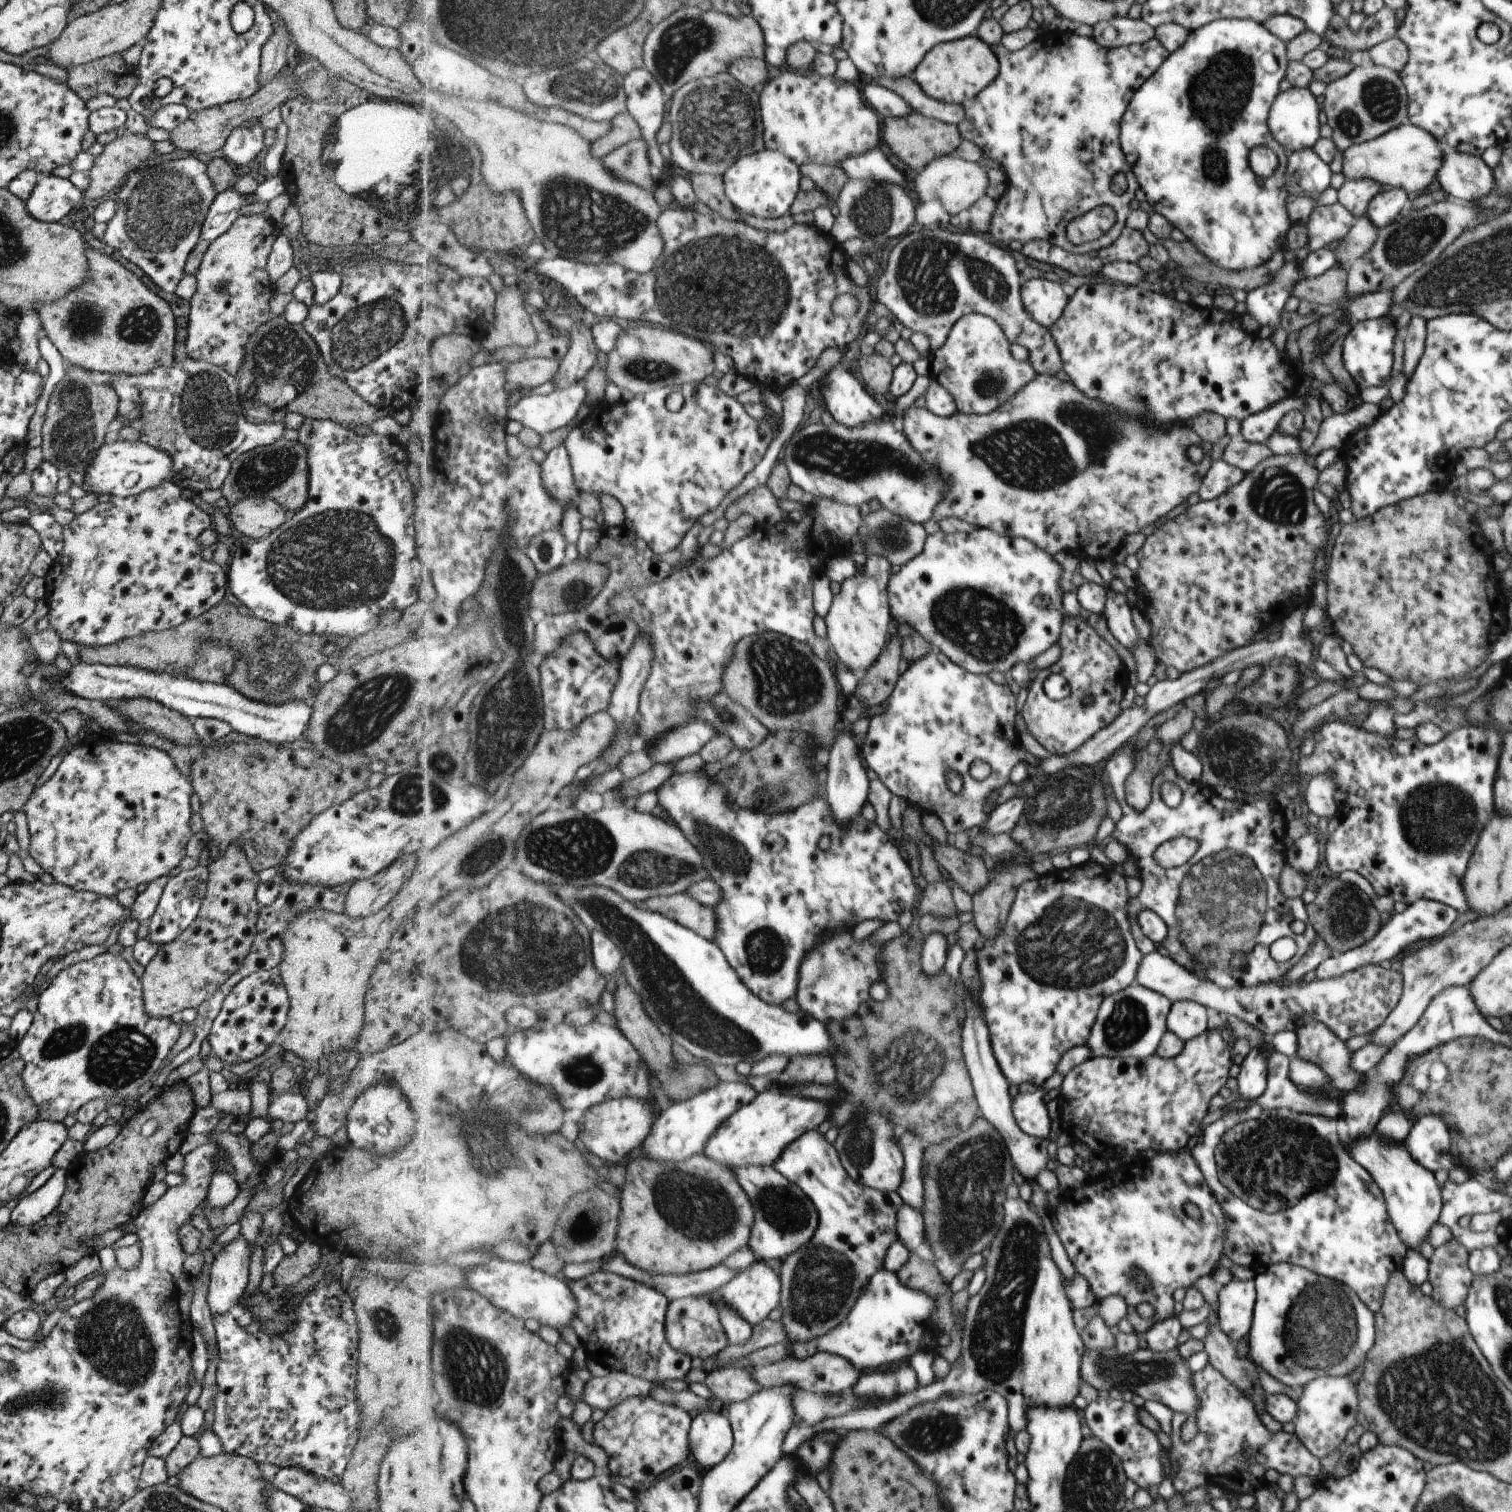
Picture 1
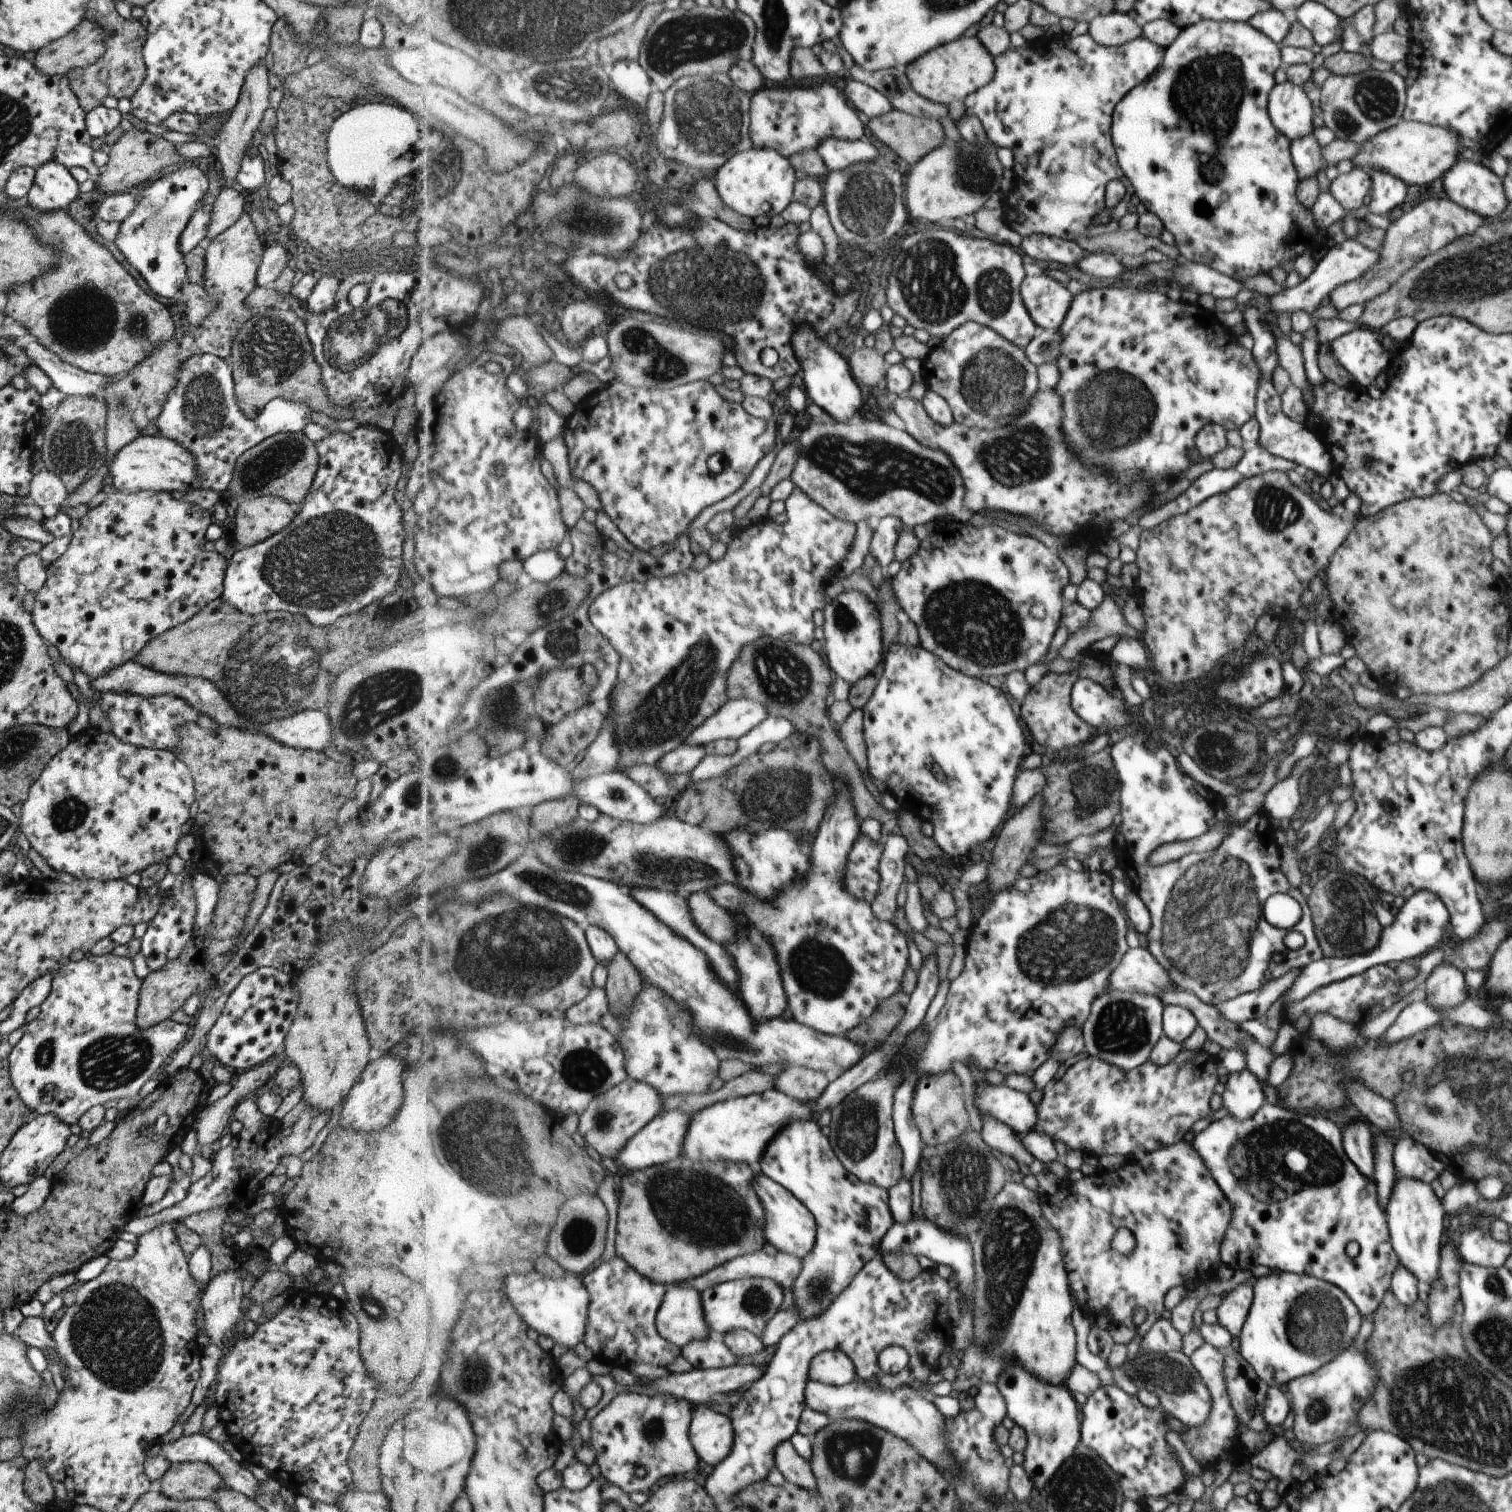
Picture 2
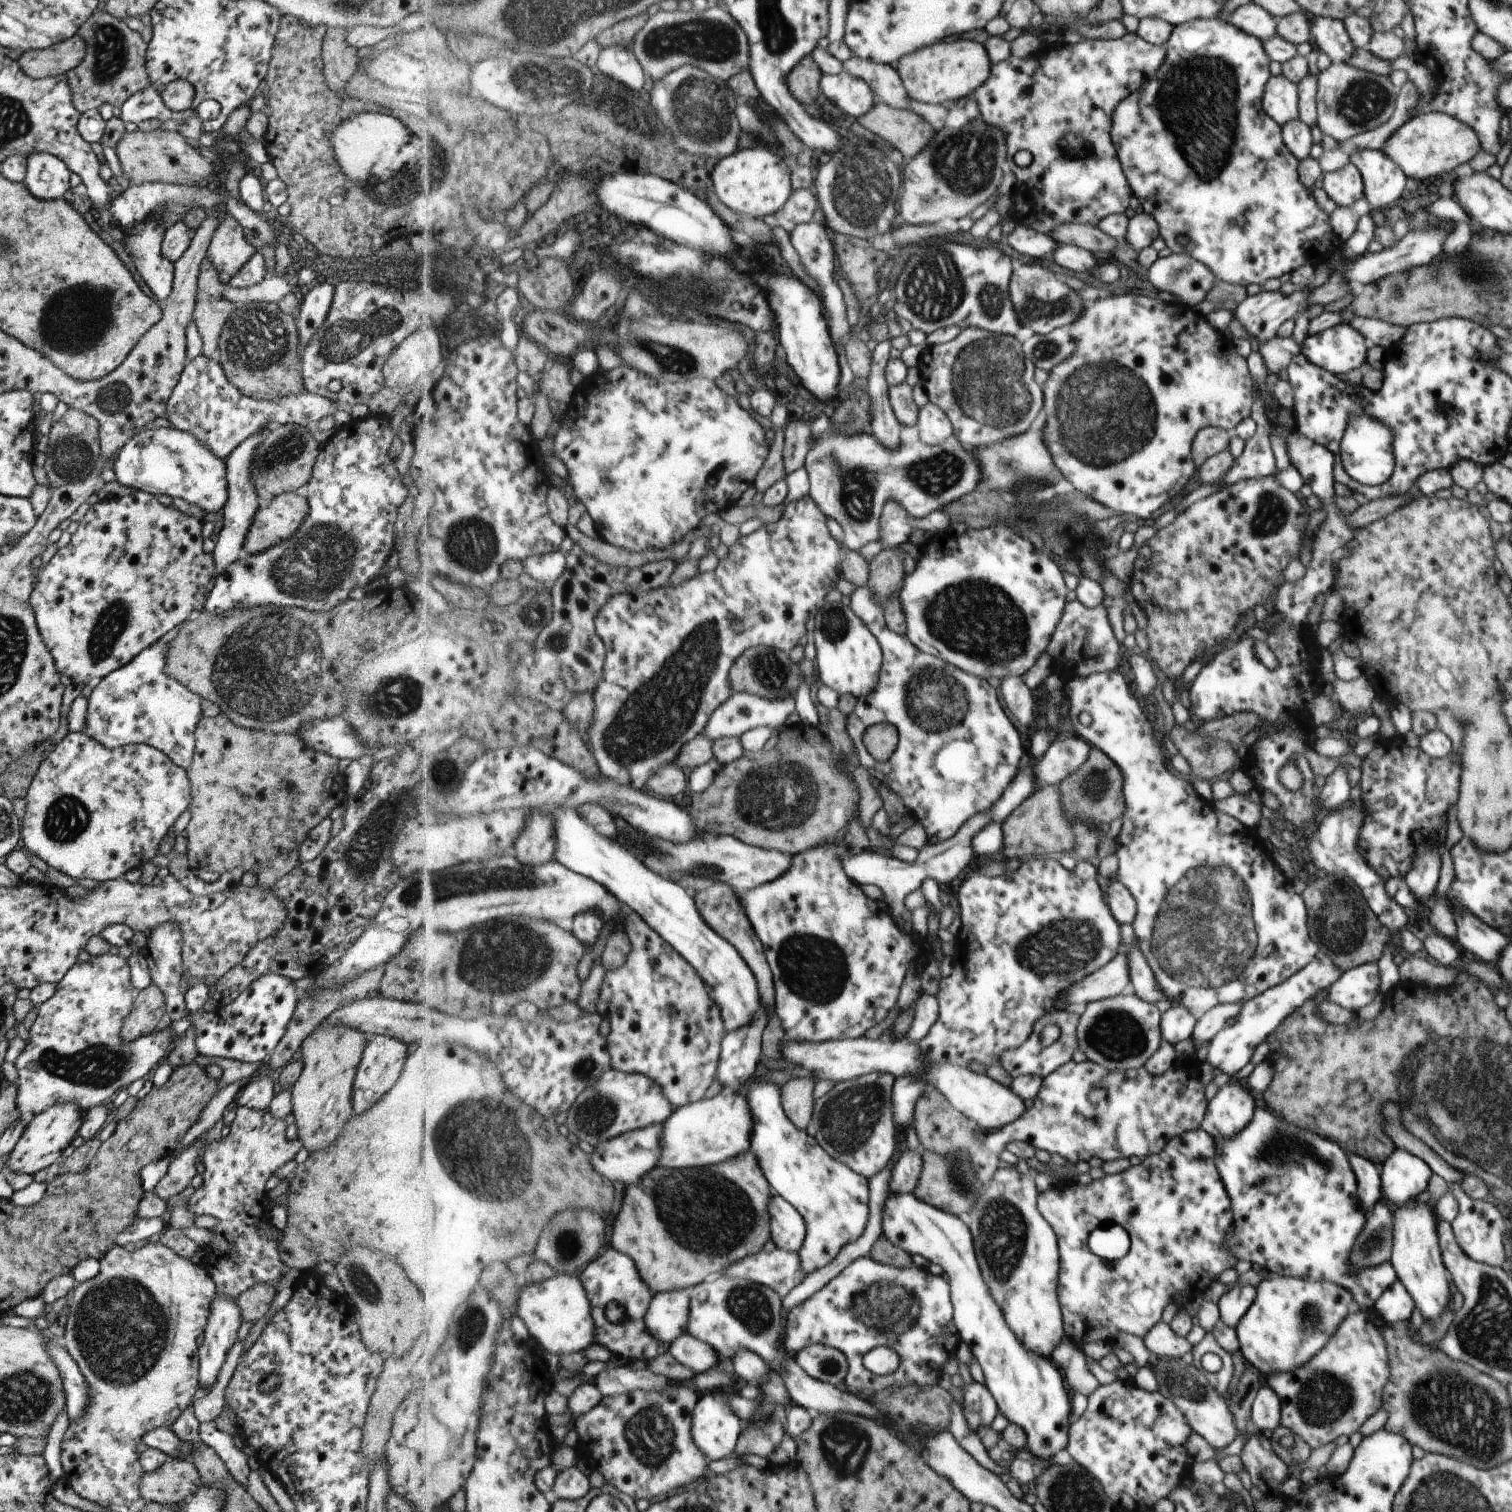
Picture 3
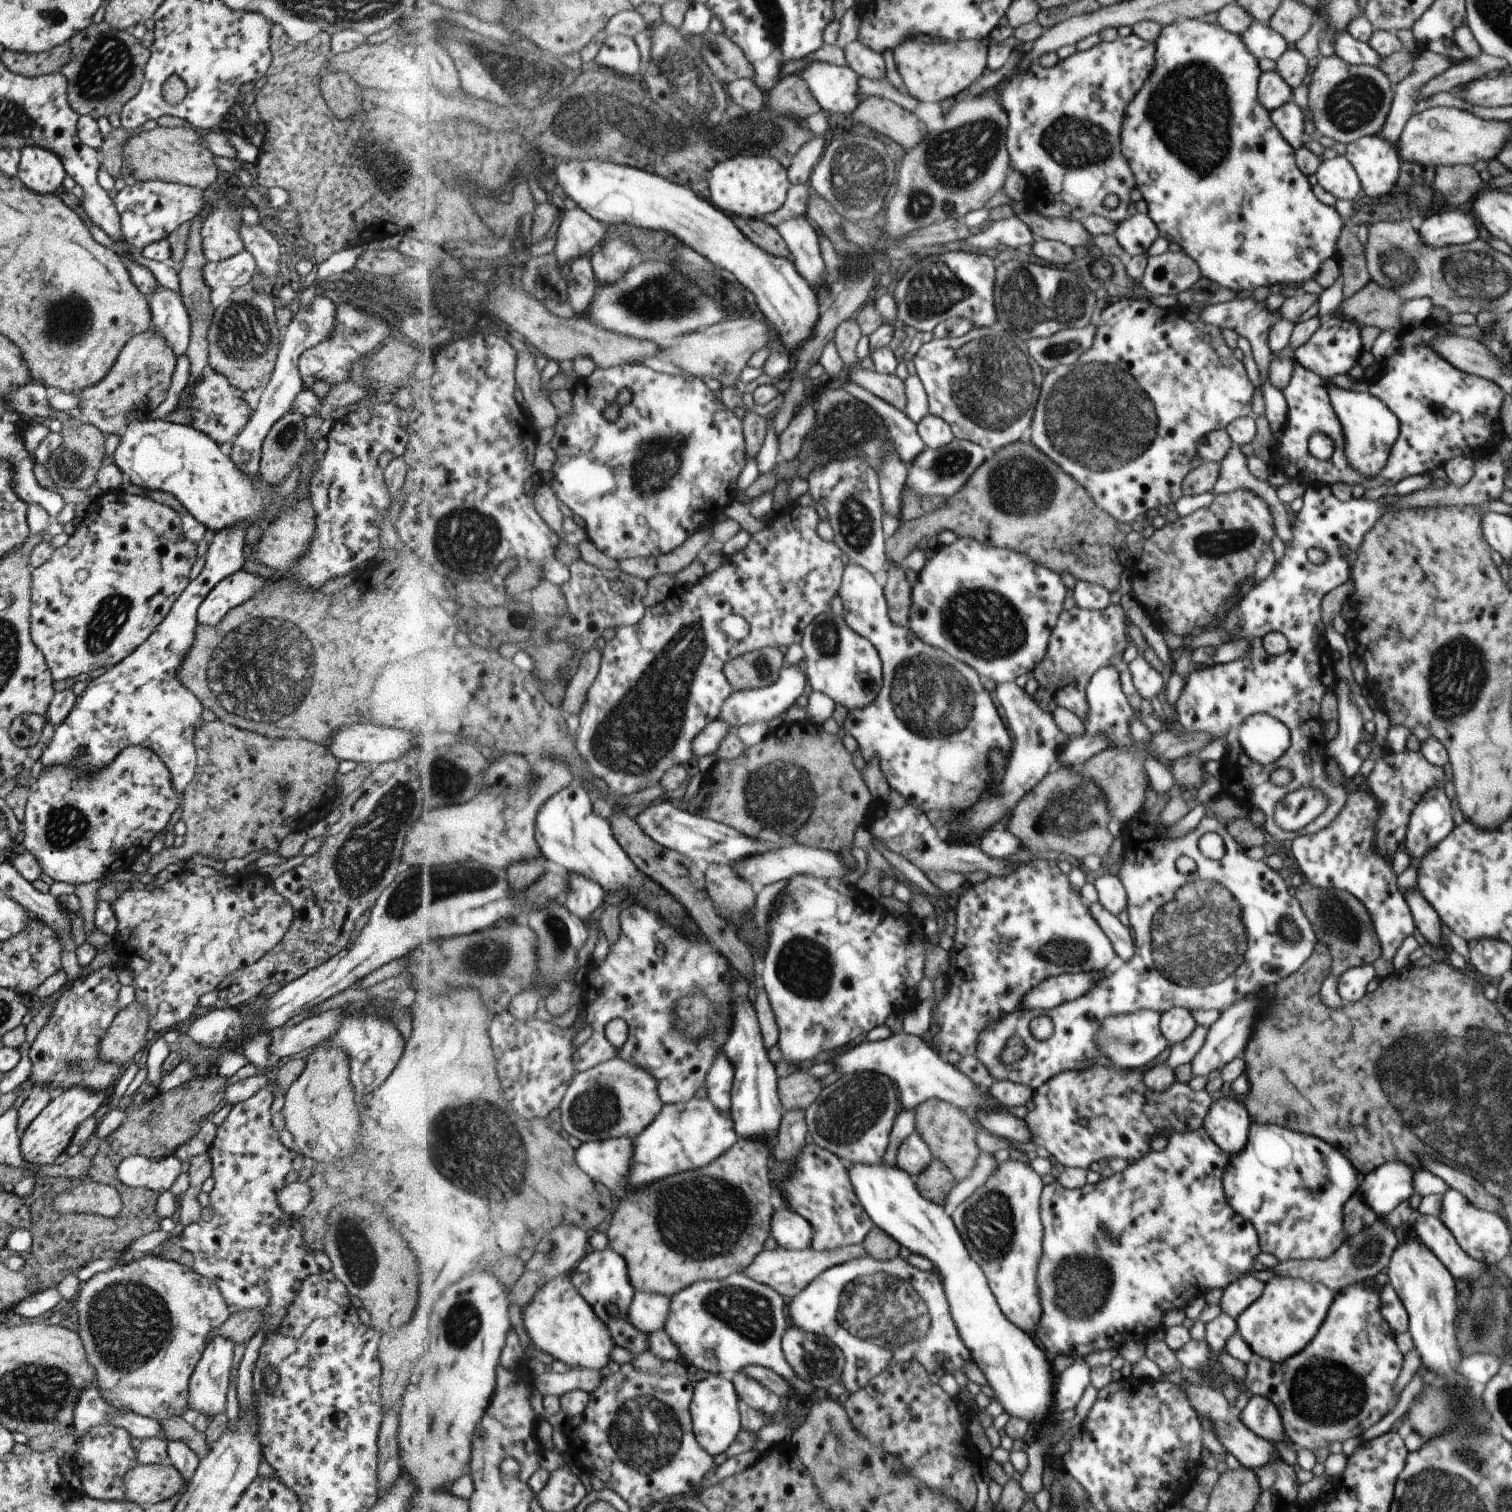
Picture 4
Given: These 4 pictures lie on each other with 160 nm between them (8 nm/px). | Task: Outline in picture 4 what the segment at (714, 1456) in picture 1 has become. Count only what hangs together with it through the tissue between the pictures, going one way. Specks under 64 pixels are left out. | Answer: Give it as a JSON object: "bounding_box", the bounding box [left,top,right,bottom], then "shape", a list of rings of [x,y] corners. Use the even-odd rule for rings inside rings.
{"bounding_box":[692,1373,742,1456],"shape":[[[713,1373],[696,1385],[692,1413],[697,1437],[710,1454],[714,1456],[724,1454],[738,1440],[738,1434],[742,1432],[741,1395],[732,1377],[720,1373]]]}

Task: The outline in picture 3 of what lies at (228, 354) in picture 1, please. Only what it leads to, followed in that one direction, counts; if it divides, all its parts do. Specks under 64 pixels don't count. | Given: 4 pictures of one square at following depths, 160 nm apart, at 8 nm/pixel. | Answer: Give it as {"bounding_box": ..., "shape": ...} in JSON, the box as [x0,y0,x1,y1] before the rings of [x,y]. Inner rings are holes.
{"bounding_box":[207,217,256,285],"shape":[[[225,217],[212,235],[207,258],[216,267],[219,279],[225,285],[256,251],[255,246],[247,241],[242,225],[234,218]]]}

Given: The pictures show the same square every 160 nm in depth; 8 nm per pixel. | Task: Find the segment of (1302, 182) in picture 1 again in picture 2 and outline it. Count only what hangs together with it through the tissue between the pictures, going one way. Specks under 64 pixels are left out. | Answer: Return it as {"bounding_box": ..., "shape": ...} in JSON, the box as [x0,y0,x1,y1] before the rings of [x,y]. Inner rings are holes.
{"bounding_box":[1291,135,1325,180],"shape":[[[1314,135],[1295,139],[1292,141],[1291,149],[1298,178],[1302,180],[1316,177],[1325,165],[1323,156],[1320,154],[1320,146],[1314,140]]]}

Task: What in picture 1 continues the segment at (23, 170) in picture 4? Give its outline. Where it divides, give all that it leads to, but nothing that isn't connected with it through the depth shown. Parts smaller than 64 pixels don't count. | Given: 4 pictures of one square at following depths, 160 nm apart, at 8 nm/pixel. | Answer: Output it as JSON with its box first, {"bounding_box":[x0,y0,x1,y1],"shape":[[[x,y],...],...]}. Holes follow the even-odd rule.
{"bounding_box":[24,174,83,223],"shape":[[[52,174],[41,175],[30,198],[24,202],[26,210],[43,223],[58,223],[82,200],[83,194],[69,179]]]}

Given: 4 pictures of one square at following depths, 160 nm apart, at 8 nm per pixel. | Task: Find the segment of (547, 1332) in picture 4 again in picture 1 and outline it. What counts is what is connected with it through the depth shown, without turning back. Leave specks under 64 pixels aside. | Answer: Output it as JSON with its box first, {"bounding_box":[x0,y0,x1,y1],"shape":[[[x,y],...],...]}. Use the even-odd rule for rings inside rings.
{"bounding_box":[468,1257,579,1330],"shape":[[[494,1257],[468,1272],[470,1287],[488,1297],[502,1311],[512,1313],[524,1320],[537,1319],[542,1325],[559,1330],[572,1325],[577,1317],[579,1302],[574,1294],[571,1282],[563,1276],[555,1277],[547,1272],[536,1270],[530,1263],[507,1261]]]}

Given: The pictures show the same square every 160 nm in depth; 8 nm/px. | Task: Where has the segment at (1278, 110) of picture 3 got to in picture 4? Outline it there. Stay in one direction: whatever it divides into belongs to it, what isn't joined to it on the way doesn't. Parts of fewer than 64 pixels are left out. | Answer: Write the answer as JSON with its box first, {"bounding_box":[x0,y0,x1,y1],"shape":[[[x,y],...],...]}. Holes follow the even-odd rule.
{"bounding_box":[1259,70,1292,111],"shape":[[[1277,70],[1263,72],[1259,80],[1260,101],[1267,111],[1275,111],[1292,102],[1291,86],[1278,74]]]}

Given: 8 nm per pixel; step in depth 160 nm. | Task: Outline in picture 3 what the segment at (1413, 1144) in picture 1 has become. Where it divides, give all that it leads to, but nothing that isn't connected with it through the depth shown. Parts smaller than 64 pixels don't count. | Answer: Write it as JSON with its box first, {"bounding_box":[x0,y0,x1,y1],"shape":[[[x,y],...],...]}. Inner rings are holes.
{"bounding_box":[1381,1149,1432,1208],"shape":[[[1398,1149],[1382,1163],[1381,1185],[1383,1198],[1392,1208],[1402,1208],[1403,1204],[1415,1199],[1428,1186],[1432,1176],[1432,1169],[1419,1156],[1410,1154],[1410,1151]]]}

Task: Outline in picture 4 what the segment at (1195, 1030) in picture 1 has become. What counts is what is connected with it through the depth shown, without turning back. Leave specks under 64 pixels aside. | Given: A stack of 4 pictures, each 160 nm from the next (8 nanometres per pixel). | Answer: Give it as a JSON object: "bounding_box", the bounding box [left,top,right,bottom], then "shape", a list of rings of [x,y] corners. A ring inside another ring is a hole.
{"bounding_box":[1160,1007,1197,1045],"shape":[[[1173,1007],[1161,1013],[1160,1028],[1169,1044],[1173,1045],[1186,1041],[1197,1026],[1186,1007]]]}

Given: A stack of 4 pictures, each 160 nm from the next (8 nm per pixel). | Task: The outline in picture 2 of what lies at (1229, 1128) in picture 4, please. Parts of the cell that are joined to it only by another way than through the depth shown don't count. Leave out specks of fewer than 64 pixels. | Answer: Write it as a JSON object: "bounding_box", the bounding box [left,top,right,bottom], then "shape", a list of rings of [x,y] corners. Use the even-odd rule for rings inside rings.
{"bounding_box":[1223,1068,1264,1119],"shape":[[[1247,1068],[1240,1072],[1230,1073],[1223,1096],[1225,1106],[1231,1117],[1247,1119],[1253,1117],[1258,1109],[1264,1105],[1264,1092],[1262,1092],[1260,1079]]]}

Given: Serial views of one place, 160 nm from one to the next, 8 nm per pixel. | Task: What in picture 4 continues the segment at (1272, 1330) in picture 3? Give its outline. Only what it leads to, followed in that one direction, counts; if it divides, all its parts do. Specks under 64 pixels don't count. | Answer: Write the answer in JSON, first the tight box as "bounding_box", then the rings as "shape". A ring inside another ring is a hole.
{"bounding_box":[1236,1277,1335,1363],"shape":[[[1272,1277],[1265,1283],[1260,1298],[1236,1319],[1237,1332],[1255,1355],[1275,1363],[1284,1362],[1304,1350],[1317,1336],[1335,1301],[1335,1294],[1321,1282]]]}

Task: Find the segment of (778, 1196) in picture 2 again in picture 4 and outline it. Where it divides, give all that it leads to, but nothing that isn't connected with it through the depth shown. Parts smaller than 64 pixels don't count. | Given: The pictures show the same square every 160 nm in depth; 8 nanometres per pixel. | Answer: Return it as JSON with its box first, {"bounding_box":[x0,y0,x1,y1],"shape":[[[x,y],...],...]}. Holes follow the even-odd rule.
{"bounding_box":[772,1206,815,1251],"shape":[[[786,1206],[776,1211],[772,1232],[779,1246],[791,1251],[812,1248],[815,1235],[812,1223],[798,1211]]]}

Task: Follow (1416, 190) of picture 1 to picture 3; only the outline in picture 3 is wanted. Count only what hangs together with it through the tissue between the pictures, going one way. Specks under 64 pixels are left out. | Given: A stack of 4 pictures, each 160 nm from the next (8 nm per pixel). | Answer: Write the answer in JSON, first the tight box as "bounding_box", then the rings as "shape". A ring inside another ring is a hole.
{"bounding_box":[1380,113,1481,180],"shape":[[[1424,113],[1408,119],[1397,128],[1380,150],[1385,151],[1406,175],[1426,180],[1428,176],[1440,176],[1444,172],[1452,172],[1464,162],[1468,163],[1481,150],[1481,141],[1468,125],[1453,116]]]}

